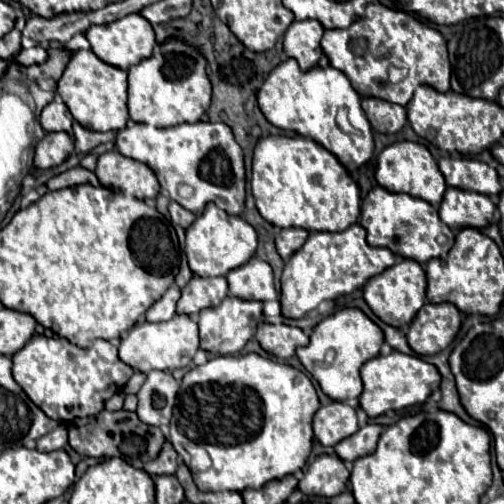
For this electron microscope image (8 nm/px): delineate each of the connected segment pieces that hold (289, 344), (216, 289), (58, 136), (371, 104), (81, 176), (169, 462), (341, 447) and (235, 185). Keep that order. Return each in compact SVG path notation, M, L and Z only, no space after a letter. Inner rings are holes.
M263 323L257 329L255 339L259 341L259 345L269 355L273 355L277 359L293 357L297 347L303 347L303 345L309 343L309 337L299 327L291 327L291 325L271 325L271 323Z
M193 277L183 289L177 301L177 315L197 317L201 309L217 307L227 297L225 277Z
M47 133L35 147L35 169L51 169L61 165L73 151L73 139L69 133Z
M363 99L363 111L373 125L375 131L379 133L397 133L401 127L407 123L407 111L401 105L393 105L383 99Z
M75 167L75 169L69 169L61 175L55 175L47 181L47 187L49 191L55 191L55 189L63 189L63 187L73 187L73 185L83 185L83 183L89 183L93 187L99 187L99 181L95 177L95 173L83 169L83 167Z
M165 443L161 455L147 465L143 465L143 471L147 471L151 477L163 477L163 475L175 475L177 471L177 453L173 451L171 443Z
M367 423L365 427L361 427L357 433L353 433L351 437L339 441L335 445L335 455L343 461L343 463L353 463L359 457L365 457L367 453L375 451L375 445L379 441L379 433L381 433L381 425L375 423Z
M129 123L117 133L117 147L125 157L141 161L153 169L169 199L191 213L203 213L207 203L219 205L231 215L245 209L245 165L243 151L225 123L183 123L169 129L157 129L141 123Z

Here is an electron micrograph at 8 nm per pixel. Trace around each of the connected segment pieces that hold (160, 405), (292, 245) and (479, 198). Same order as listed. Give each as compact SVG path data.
M151 371L137 393L137 417L147 425L167 425L175 405L179 383L169 371Z
M279 229L275 235L275 245L283 261L287 261L305 241L309 233L305 229Z
M447 187L447 193L439 207L439 217L453 233L459 233L463 227L483 229L491 225L495 211L497 209L487 195Z

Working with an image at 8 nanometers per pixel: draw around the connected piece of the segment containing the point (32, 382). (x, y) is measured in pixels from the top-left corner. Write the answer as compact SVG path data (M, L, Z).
M35 335L19 353L13 355L13 377L27 397L47 417L63 419L67 423L103 411L103 403L121 391L131 375L133 369L119 359L117 347L103 339L97 339L91 347L81 349L67 339L47 339L45 335Z

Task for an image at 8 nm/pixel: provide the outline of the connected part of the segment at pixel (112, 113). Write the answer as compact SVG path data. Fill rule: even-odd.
M83 49L73 55L59 79L57 93L69 107L73 119L91 131L119 131L125 127L127 113L127 73L103 63L93 51Z

